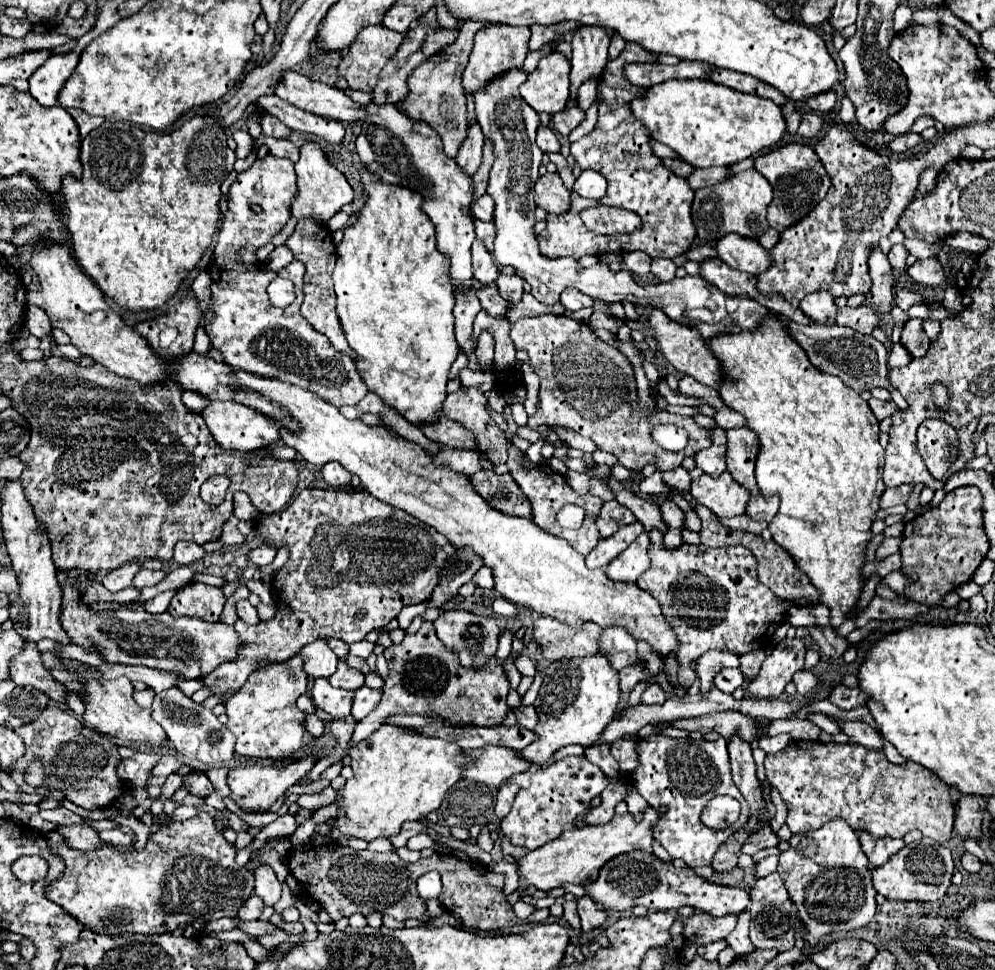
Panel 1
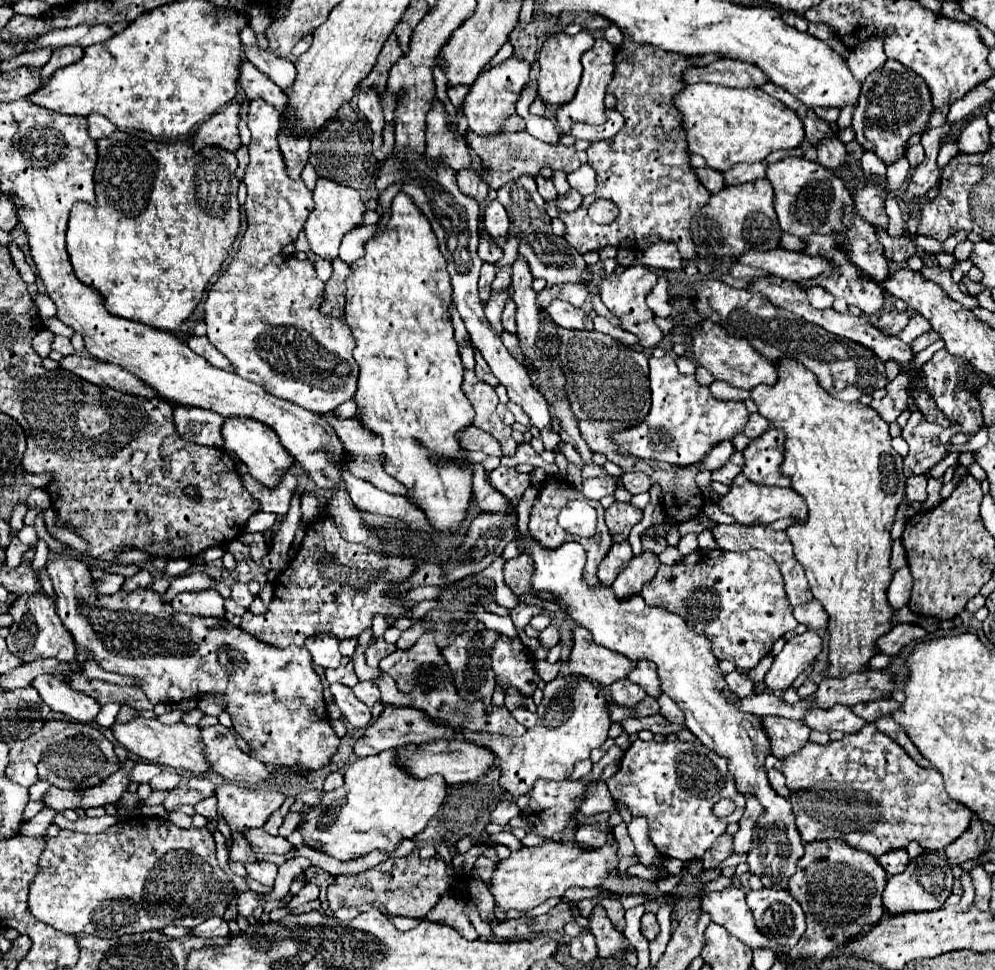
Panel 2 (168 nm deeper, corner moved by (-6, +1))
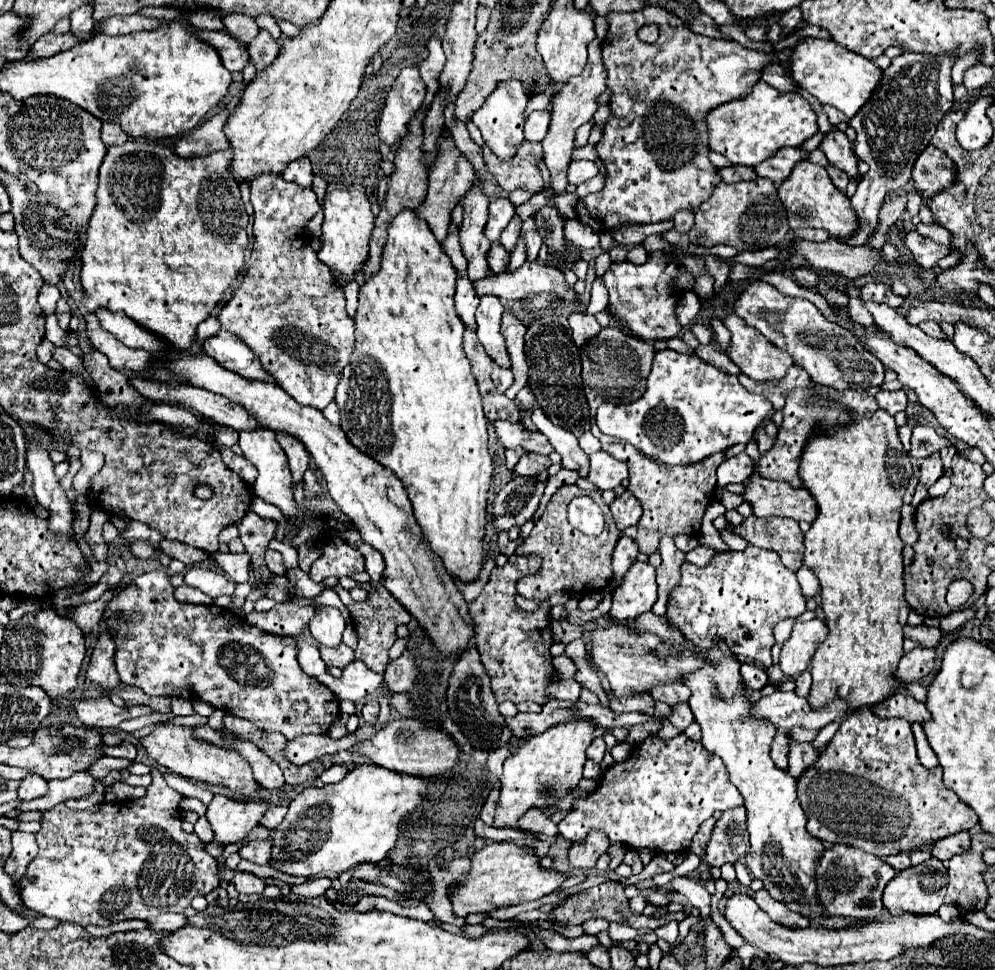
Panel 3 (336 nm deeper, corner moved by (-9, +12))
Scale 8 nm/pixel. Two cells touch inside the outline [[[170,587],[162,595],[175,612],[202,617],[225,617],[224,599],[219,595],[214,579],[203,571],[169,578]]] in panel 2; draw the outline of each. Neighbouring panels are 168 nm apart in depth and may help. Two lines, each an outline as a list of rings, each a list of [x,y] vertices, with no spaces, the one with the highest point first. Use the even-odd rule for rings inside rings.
[[[195,571],[194,573],[186,573],[181,577],[169,578],[170,587],[162,595],[166,602],[171,602],[179,593],[185,592],[201,592],[208,589],[216,590],[214,579],[203,571]]]
[[[217,590],[179,593],[170,602],[175,612],[202,617],[225,617],[224,599]]]

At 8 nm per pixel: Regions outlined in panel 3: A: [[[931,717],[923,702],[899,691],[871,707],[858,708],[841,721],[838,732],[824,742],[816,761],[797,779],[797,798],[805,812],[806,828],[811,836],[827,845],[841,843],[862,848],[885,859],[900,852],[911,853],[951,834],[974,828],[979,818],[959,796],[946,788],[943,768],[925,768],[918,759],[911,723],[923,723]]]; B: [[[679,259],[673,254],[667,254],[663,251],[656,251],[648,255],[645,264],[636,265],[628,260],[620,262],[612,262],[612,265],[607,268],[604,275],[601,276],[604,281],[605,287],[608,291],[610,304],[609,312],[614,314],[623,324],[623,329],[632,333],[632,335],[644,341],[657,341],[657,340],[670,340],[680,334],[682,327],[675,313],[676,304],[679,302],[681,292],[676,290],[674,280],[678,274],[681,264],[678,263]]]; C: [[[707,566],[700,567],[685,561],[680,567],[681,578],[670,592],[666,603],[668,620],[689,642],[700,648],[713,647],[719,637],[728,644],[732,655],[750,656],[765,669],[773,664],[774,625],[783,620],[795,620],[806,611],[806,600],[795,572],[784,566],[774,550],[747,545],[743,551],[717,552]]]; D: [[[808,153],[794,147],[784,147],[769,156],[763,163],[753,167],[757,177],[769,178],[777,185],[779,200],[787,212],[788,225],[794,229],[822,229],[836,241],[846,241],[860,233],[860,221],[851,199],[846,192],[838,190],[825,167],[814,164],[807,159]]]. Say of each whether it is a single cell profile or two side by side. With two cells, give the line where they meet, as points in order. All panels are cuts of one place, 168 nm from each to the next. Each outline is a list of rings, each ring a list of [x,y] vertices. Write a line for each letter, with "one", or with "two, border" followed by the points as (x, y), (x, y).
A: two, border (869, 709), (880, 717), (899, 716), (910, 723)
B: one
C: one
D: two, border (806, 159), (800, 159), (778, 186)

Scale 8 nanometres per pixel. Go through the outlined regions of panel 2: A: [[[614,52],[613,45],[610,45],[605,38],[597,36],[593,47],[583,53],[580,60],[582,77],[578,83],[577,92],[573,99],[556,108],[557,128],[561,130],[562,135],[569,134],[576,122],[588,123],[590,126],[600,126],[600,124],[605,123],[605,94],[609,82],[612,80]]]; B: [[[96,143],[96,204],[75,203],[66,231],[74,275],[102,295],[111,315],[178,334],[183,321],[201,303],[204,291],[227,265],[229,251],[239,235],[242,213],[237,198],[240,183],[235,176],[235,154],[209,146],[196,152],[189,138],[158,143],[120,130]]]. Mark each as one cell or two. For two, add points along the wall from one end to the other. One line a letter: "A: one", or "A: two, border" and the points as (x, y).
A: one
B: one

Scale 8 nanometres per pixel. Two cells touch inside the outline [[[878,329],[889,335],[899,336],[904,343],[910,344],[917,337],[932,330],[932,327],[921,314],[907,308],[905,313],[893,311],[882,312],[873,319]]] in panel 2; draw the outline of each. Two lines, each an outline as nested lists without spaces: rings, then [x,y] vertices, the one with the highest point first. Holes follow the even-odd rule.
[[[907,308],[905,313],[898,311],[887,313],[884,311],[875,317],[873,322],[881,331],[889,335],[898,336],[901,334],[901,331],[905,330],[905,326],[908,326],[913,314],[916,314],[916,312],[910,308]]]
[[[913,314],[912,318],[909,320],[908,326],[905,326],[905,330],[901,331],[901,334],[898,335],[899,339],[904,343],[910,344],[917,337],[924,335],[932,330],[932,327],[921,314]]]

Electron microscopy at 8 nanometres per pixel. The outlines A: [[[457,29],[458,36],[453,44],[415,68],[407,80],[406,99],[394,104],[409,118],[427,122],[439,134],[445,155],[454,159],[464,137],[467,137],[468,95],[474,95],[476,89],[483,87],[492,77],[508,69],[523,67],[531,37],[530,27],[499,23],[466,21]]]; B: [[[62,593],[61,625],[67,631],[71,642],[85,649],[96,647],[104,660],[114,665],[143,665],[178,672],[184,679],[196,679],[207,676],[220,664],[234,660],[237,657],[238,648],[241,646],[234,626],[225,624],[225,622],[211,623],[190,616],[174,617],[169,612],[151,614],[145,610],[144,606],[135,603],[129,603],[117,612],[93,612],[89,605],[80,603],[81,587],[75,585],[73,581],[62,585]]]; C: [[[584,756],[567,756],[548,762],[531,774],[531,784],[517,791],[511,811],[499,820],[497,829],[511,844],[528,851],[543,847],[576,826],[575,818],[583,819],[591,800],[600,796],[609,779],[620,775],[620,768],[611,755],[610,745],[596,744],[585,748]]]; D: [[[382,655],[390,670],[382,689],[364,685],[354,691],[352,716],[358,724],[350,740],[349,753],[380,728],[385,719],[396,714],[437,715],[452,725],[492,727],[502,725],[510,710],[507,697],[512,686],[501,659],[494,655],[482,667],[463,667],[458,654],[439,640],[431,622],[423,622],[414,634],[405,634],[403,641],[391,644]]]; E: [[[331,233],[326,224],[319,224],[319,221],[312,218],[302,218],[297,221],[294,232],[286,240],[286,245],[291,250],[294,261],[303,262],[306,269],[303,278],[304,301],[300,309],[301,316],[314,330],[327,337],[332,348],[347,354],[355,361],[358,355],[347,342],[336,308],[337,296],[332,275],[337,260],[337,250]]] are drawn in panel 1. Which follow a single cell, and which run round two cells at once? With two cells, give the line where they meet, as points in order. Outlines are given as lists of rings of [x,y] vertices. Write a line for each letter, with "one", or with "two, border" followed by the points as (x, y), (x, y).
A: two, border (485, 24), (473, 36), (470, 56), (462, 72), (461, 82), (467, 95)
B: one
C: two, border (584, 757), (592, 762), (608, 779)
D: two, border (382, 689), (382, 696), (378, 704), (358, 721)
E: one

